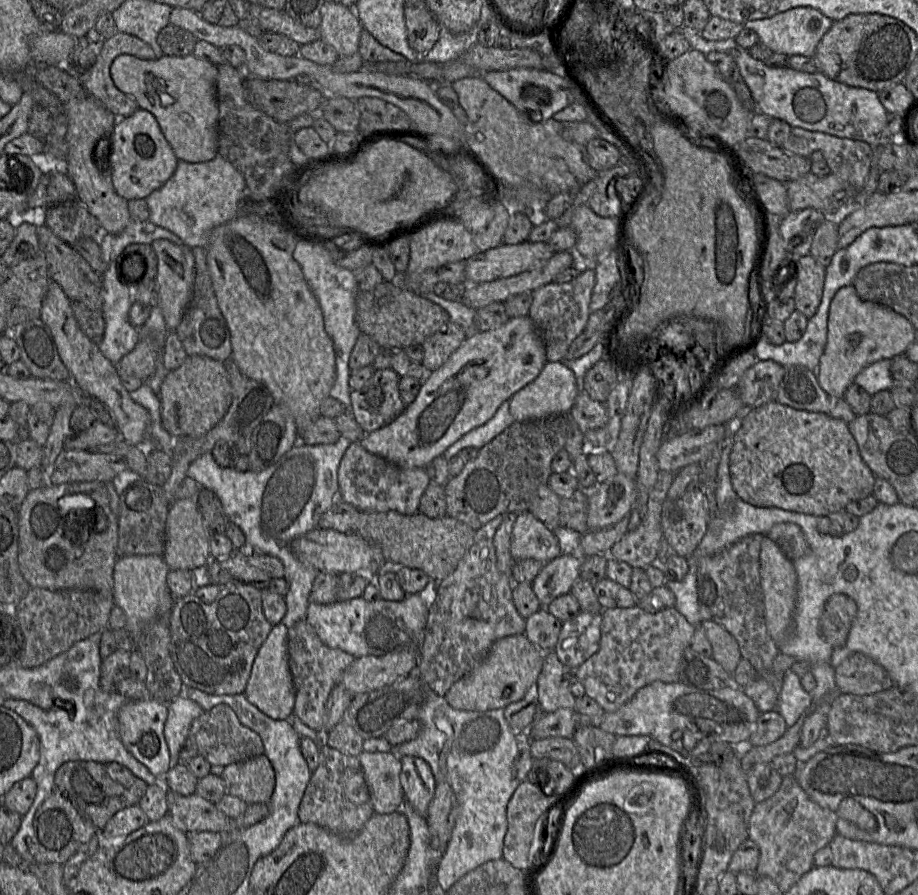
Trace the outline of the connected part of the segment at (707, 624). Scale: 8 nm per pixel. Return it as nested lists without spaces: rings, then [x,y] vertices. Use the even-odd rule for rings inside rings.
[[[702,621],[702,628],[712,646],[712,658],[731,675],[742,659],[738,643],[724,627],[713,621]]]

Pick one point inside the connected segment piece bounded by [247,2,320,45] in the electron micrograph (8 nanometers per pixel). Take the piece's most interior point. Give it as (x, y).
(271, 20)

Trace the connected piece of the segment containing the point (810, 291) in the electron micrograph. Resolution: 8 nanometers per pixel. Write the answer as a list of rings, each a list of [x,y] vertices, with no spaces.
[[[810,254],[796,263],[797,282],[794,291],[796,309],[808,319],[816,313],[823,295],[825,268]]]

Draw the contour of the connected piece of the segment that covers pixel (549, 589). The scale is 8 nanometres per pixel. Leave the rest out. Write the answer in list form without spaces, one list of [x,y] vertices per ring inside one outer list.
[[[561,554],[545,563],[531,583],[533,592],[545,608],[557,597],[570,593],[574,582],[579,579],[582,557]]]

